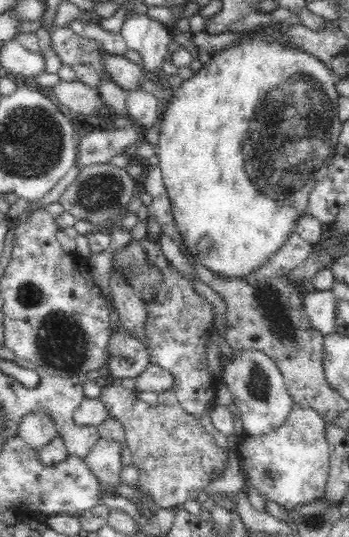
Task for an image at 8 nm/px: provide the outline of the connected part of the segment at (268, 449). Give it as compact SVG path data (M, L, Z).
M293 405L286 423L264 435L240 436L242 468L249 472L249 484L285 509L304 505L324 497L328 484L330 449L325 436L322 417L313 409Z

